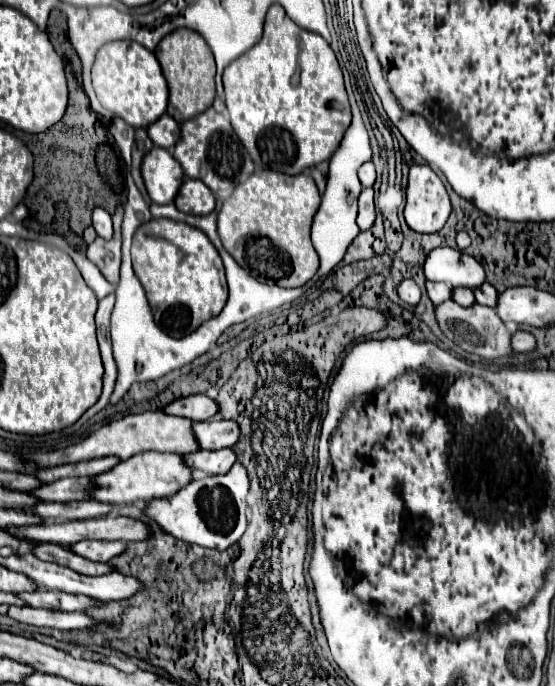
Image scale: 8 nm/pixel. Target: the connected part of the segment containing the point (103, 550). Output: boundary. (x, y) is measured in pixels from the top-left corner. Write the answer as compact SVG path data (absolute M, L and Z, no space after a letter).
M80 541L72 545L72 551L76 551L78 555L92 561L102 561L102 563L120 555L124 549L126 549L126 543L122 541Z

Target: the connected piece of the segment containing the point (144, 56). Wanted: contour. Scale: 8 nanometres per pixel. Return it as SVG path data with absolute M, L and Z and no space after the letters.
M120 39L102 45L92 65L92 87L102 107L122 117L132 127L146 127L166 111L168 87L160 63L154 57L154 51L136 41Z

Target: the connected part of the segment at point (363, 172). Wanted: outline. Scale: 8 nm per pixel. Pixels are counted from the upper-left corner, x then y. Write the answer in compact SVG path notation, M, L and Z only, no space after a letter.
M366 161L366 163L360 167L358 177L360 177L360 183L362 183L364 187L372 187L372 185L374 185L374 179L376 179L374 163L372 163L372 161Z

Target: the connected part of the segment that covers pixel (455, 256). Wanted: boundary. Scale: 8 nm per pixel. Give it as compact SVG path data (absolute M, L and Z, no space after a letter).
M438 247L428 253L424 261L424 275L428 281L442 281L450 287L474 289L484 283L482 265L468 253L450 247Z

